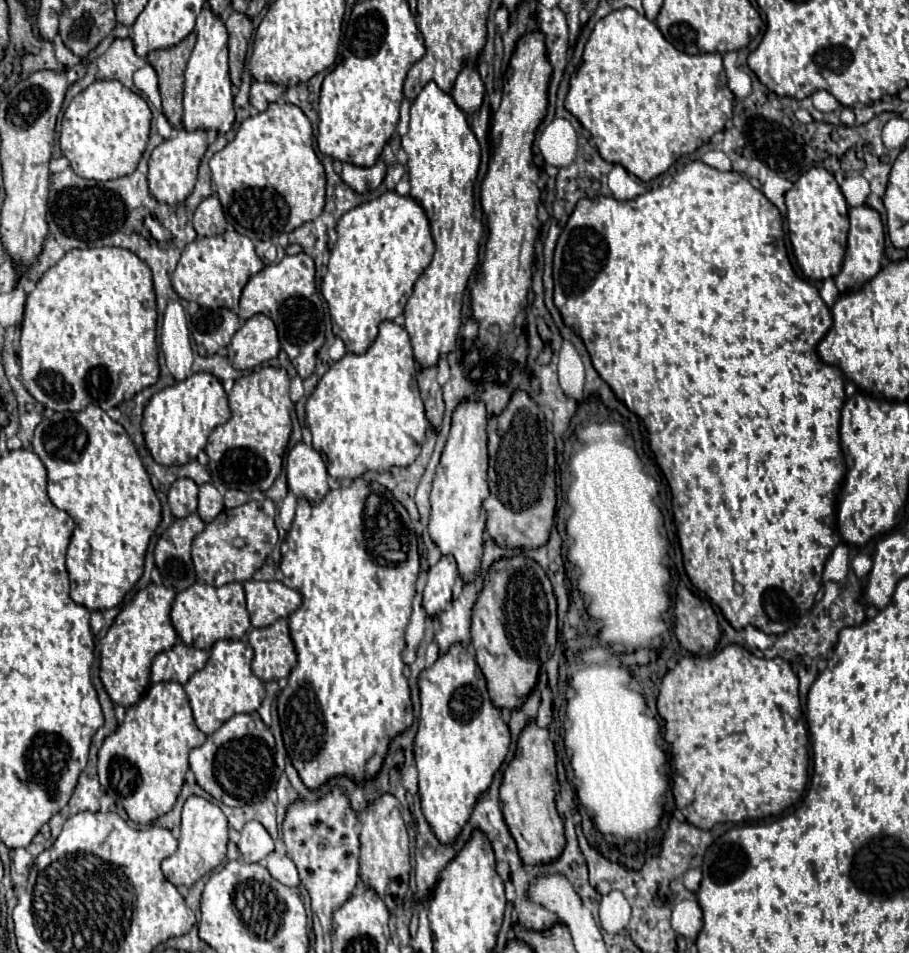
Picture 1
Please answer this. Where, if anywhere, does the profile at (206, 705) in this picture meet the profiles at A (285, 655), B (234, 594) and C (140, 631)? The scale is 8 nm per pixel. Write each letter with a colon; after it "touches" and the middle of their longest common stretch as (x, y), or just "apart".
A: touches (250, 662)
B: touches (224, 639)
C: apart

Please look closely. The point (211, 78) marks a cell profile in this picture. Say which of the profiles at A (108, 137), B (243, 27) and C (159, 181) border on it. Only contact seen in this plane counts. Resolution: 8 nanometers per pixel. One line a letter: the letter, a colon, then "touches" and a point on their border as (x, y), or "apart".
A: apart
B: touches (228, 54)
C: touches (193, 130)

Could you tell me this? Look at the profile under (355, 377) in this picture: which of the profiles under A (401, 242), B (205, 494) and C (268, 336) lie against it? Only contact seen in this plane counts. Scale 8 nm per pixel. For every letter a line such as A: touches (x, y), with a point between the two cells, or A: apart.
A: touches (372, 339)
B: apart
C: apart

